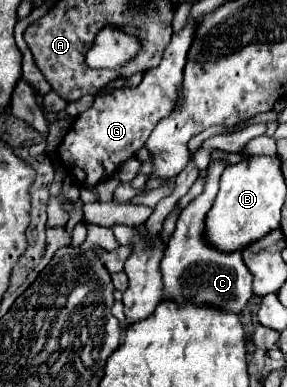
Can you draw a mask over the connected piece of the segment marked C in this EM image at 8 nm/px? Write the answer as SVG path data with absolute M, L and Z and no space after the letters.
M210 159L204 191L192 199L186 209L180 213L176 229L168 241L164 259L160 263L162 277L164 277L164 297L174 299L178 303L194 301L194 303L212 303L226 311L242 311L248 299L252 297L252 275L242 259L242 251L230 251L224 253L218 247L214 247L206 239L206 213L210 211L216 195L218 195L218 183L222 171L228 167L226 159Z

